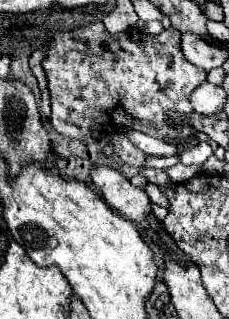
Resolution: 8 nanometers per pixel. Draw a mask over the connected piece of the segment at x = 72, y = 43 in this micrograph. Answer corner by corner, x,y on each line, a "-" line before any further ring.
94,22
84,28
56,34
48,42
46,60
42,62
42,66
46,70
48,90
52,96
50,124
54,126
54,130
72,140
92,138
96,132
96,138
112,144
114,154
128,166
142,168
148,158
146,152
142,152
128,140
126,134
130,130
144,132
158,140
166,140
166,138
180,140
198,134
196,130
192,130
192,126
188,126
188,122
176,122
168,116
170,110
176,110
180,114
190,114
192,106
188,98
192,90
206,80
206,72
200,70
198,66
192,66
184,58
180,50
180,32
174,28
164,30
158,36
150,36
137,27
120,34
108,34
102,22

